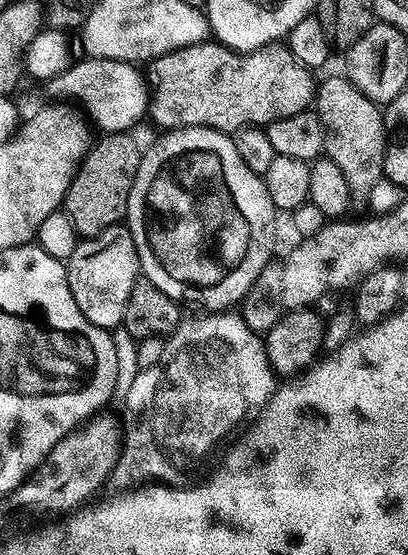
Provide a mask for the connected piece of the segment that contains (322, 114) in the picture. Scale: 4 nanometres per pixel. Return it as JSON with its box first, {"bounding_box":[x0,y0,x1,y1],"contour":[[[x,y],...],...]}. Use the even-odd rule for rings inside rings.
{"bounding_box":[314,76,387,202],"contour":[[[347,76],[328,77],[317,86],[314,110],[323,125],[325,156],[338,165],[350,185],[353,200],[363,202],[370,191],[383,178],[387,127],[383,110],[371,102]]]}

